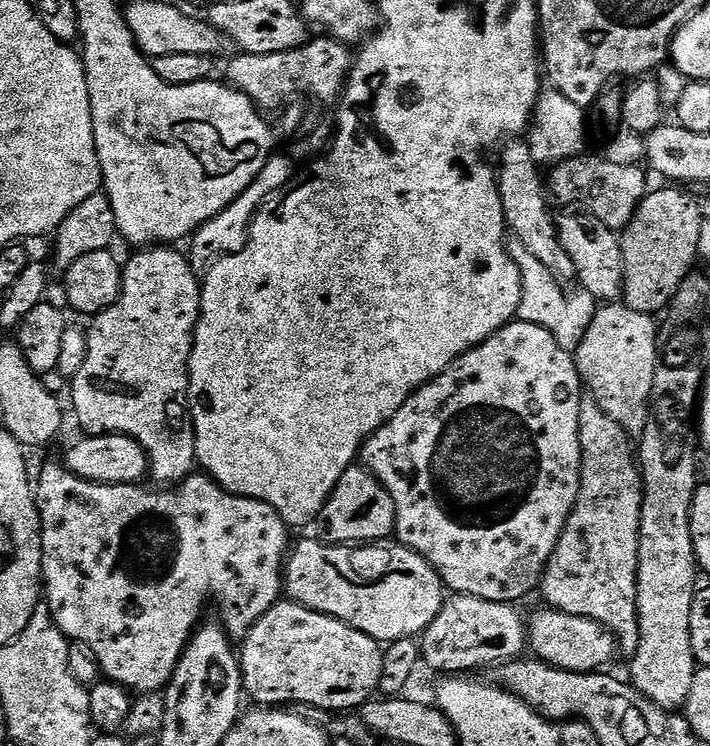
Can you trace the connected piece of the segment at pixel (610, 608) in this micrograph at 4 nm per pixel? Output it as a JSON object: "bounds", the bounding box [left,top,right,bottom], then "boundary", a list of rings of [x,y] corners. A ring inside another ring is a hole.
{"bounds":[543,396,644,658],"boundary":[[[591,396],[580,402],[579,442],[578,498],[558,538],[558,546],[544,568],[543,603],[557,612],[603,624],[616,637],[619,651],[631,658],[640,641],[638,550],[644,479],[628,433]]]}

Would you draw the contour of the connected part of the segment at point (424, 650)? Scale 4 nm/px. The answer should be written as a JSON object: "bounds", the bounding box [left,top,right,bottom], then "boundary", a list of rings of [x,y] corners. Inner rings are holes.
{"bounds":[419,595,528,674],"boundary":[[[449,595],[438,618],[422,633],[419,646],[423,663],[444,672],[440,674],[472,674],[475,668],[491,669],[521,659],[528,644],[528,630],[526,616],[518,609],[516,604],[490,602],[477,596]]]}

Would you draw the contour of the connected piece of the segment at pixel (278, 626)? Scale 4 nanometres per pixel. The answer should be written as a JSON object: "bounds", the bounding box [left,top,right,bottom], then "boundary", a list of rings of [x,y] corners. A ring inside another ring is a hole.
{"bounds":[238,602,384,712],"boundary":[[[295,602],[284,603],[276,603],[243,637],[244,649],[239,649],[238,659],[247,699],[257,700],[260,706],[305,704],[308,708],[325,708],[328,712],[344,712],[347,708],[356,710],[373,699],[384,673],[384,648],[380,641],[333,616],[304,608]]]}

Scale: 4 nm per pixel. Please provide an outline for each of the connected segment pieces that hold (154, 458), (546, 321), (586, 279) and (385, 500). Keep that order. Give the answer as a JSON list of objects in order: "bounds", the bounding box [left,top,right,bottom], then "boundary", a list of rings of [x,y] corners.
[{"bounds":[71,246,201,486],"boundary":[[[152,246],[147,250],[140,250],[136,257],[129,264],[123,265],[124,285],[122,295],[114,306],[110,306],[105,312],[100,313],[91,321],[92,328],[87,329],[88,349],[86,350],[86,363],[82,365],[82,370],[71,377],[72,384],[72,408],[76,411],[76,420],[85,429],[89,436],[113,436],[122,434],[134,438],[146,450],[148,455],[148,466],[150,476],[157,485],[175,486],[187,476],[193,475],[196,463],[196,431],[192,425],[192,414],[188,407],[188,363],[192,353],[192,340],[196,336],[196,323],[200,320],[200,290],[201,281],[197,273],[193,272],[192,265],[188,263],[188,257],[183,251],[175,252],[177,249],[172,246]]]},{"bounds":[510,242,593,353],"boundary":[[[516,242],[511,245],[510,251],[522,278],[519,319],[530,322],[534,326],[542,326],[542,330],[550,330],[550,334],[554,334],[562,350],[575,353],[576,347],[582,342],[586,326],[590,326],[593,309],[584,308],[580,300],[568,300],[567,294],[564,293],[567,292],[565,285],[556,280],[554,274],[546,266],[542,266],[542,262],[538,262],[538,258],[534,258],[534,254],[526,250],[526,246]]]},{"bounds":[556,210,624,302],"boundary":[[[568,210],[565,216],[556,216],[558,238],[570,254],[576,267],[576,280],[581,284],[596,302],[616,302],[624,294],[624,259],[620,236],[606,222],[594,218],[591,212],[583,210]]]},{"bounds":[319,466,396,546],"boundary":[[[353,466],[346,470],[346,474],[342,474],[338,486],[334,486],[326,506],[320,512],[319,519],[324,520],[323,539],[327,543],[337,546],[371,546],[377,542],[387,541],[395,533],[396,507],[394,498],[373,472],[369,472],[363,466]]]}]

